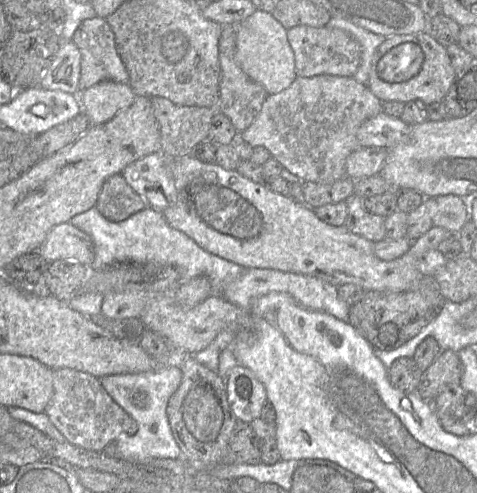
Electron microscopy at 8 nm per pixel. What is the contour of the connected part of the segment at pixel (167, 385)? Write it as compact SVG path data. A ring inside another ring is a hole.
M176 364L164 365L164 367L142 373L135 374L118 374L98 378L109 396L136 422L137 431L130 435L122 433L117 438L118 457L126 461L133 461L146 466L153 466L168 470L177 475L198 473L205 471L193 471L187 464L186 460L181 458L182 453L177 445L167 417L167 404L170 397L176 392L182 381L182 371Z

